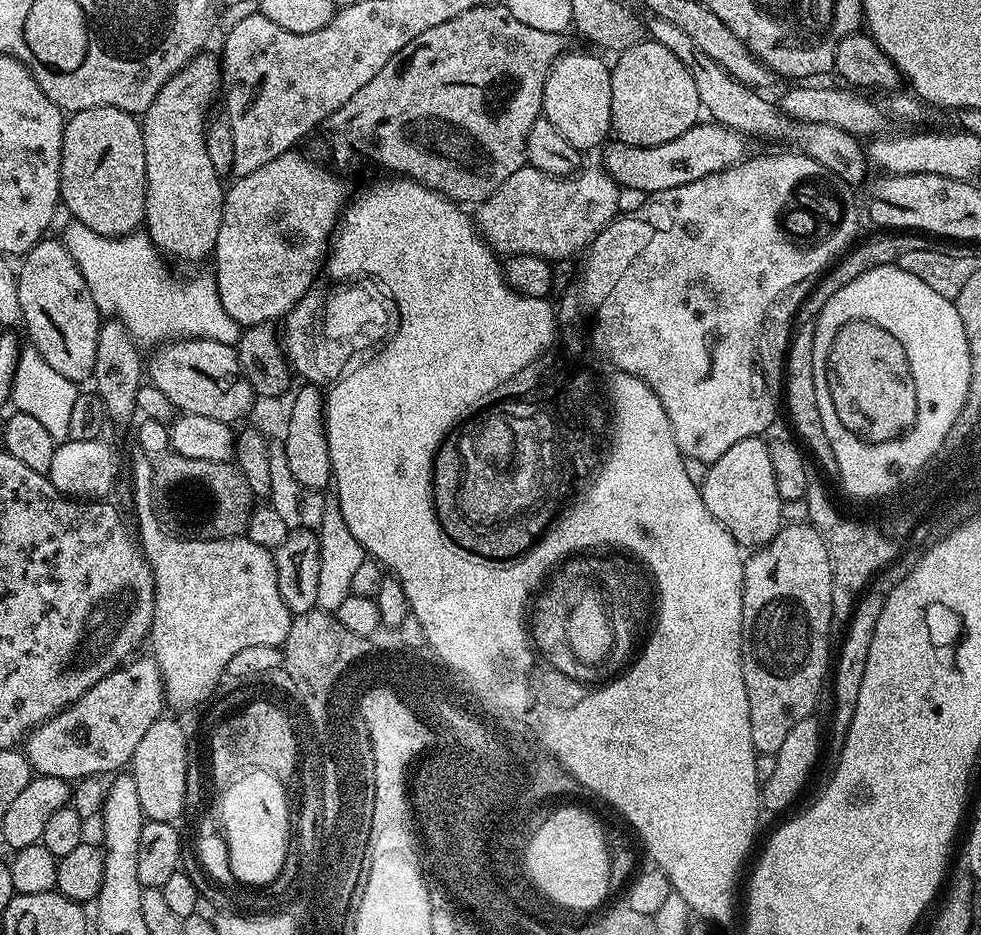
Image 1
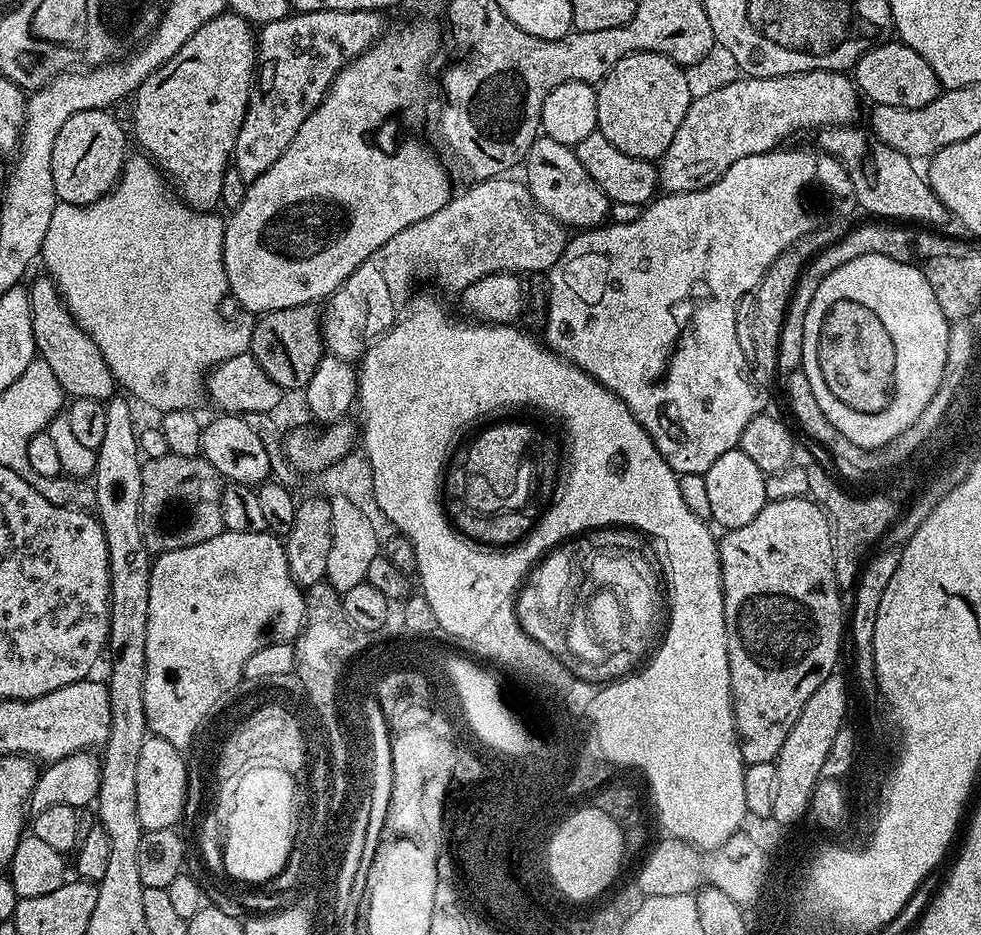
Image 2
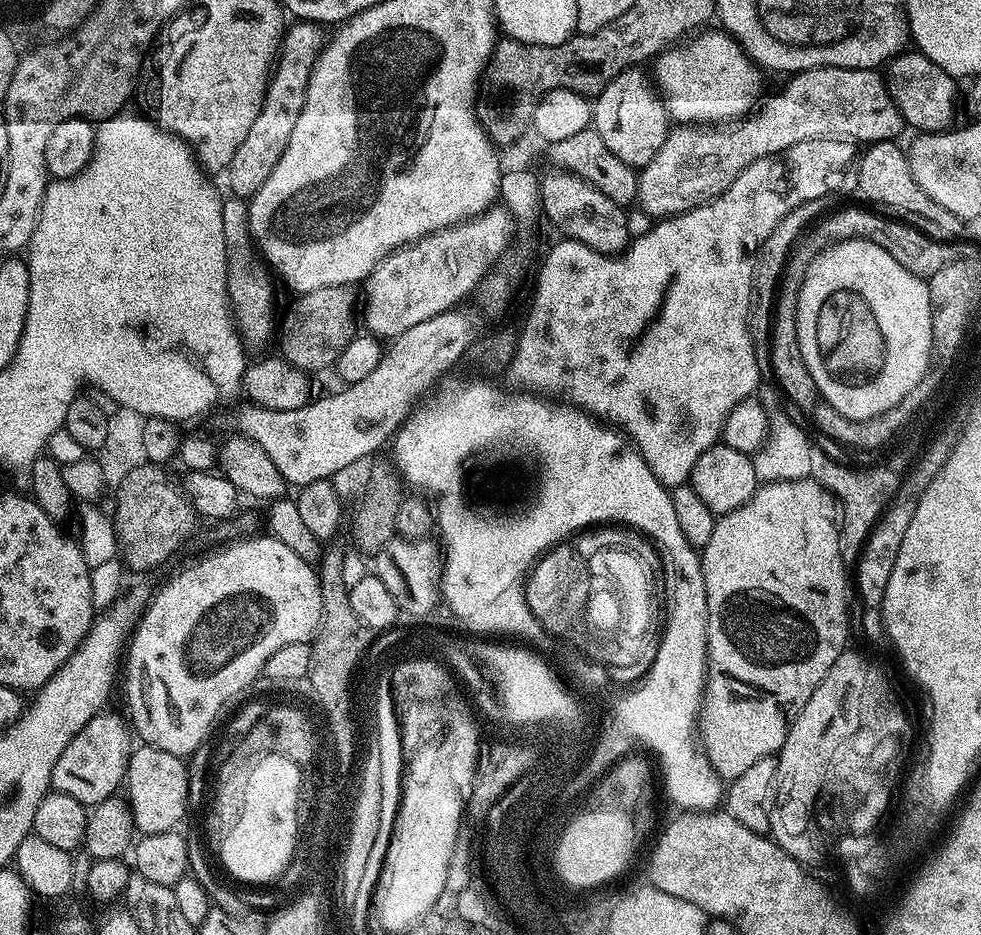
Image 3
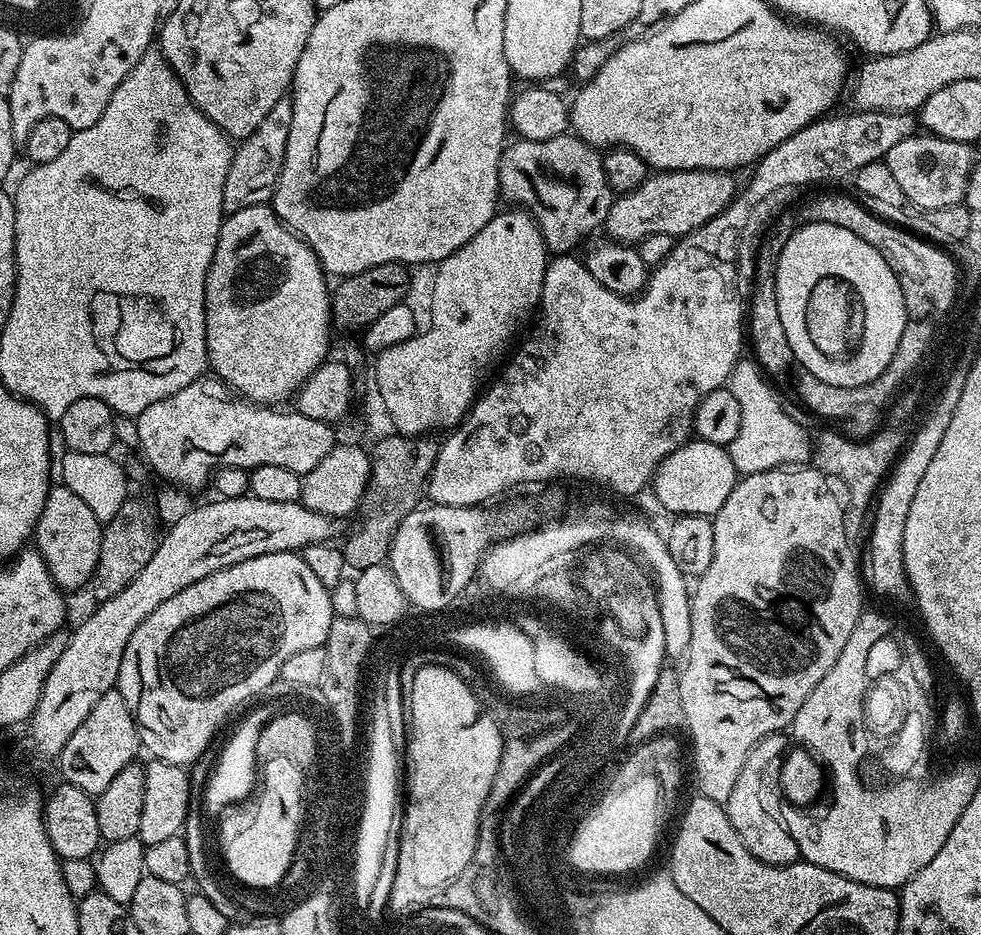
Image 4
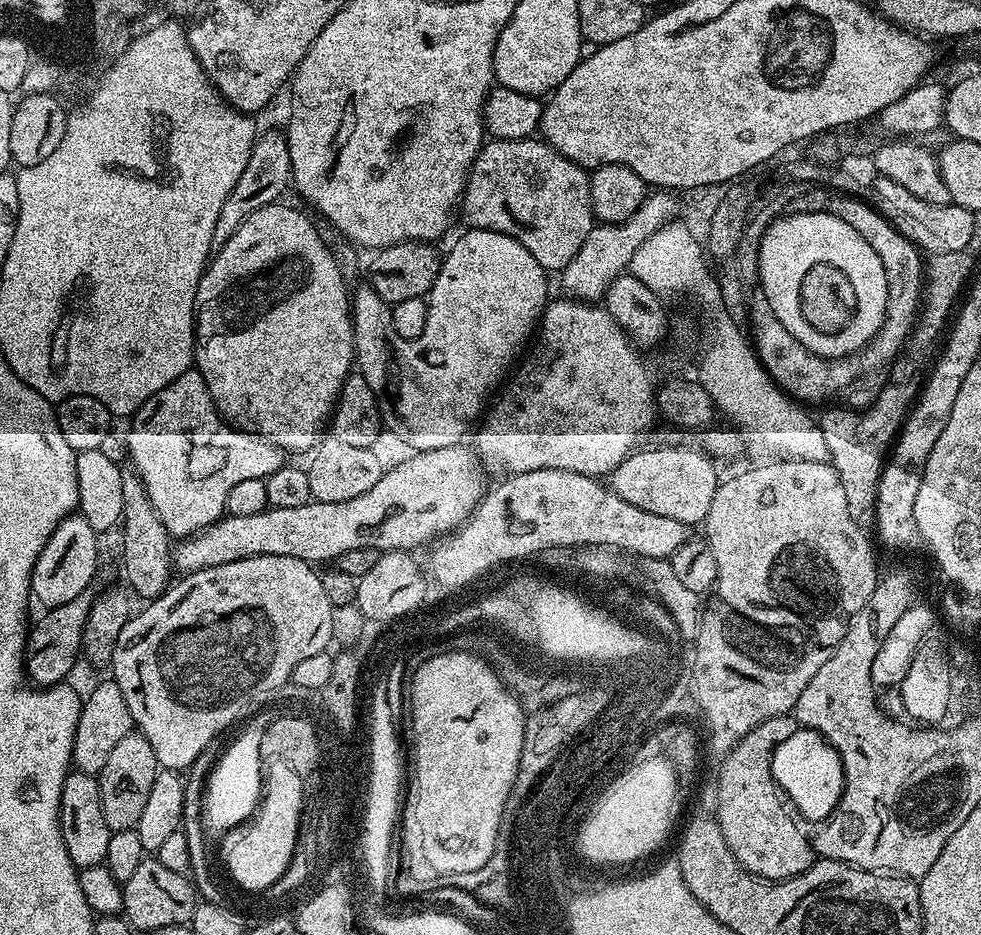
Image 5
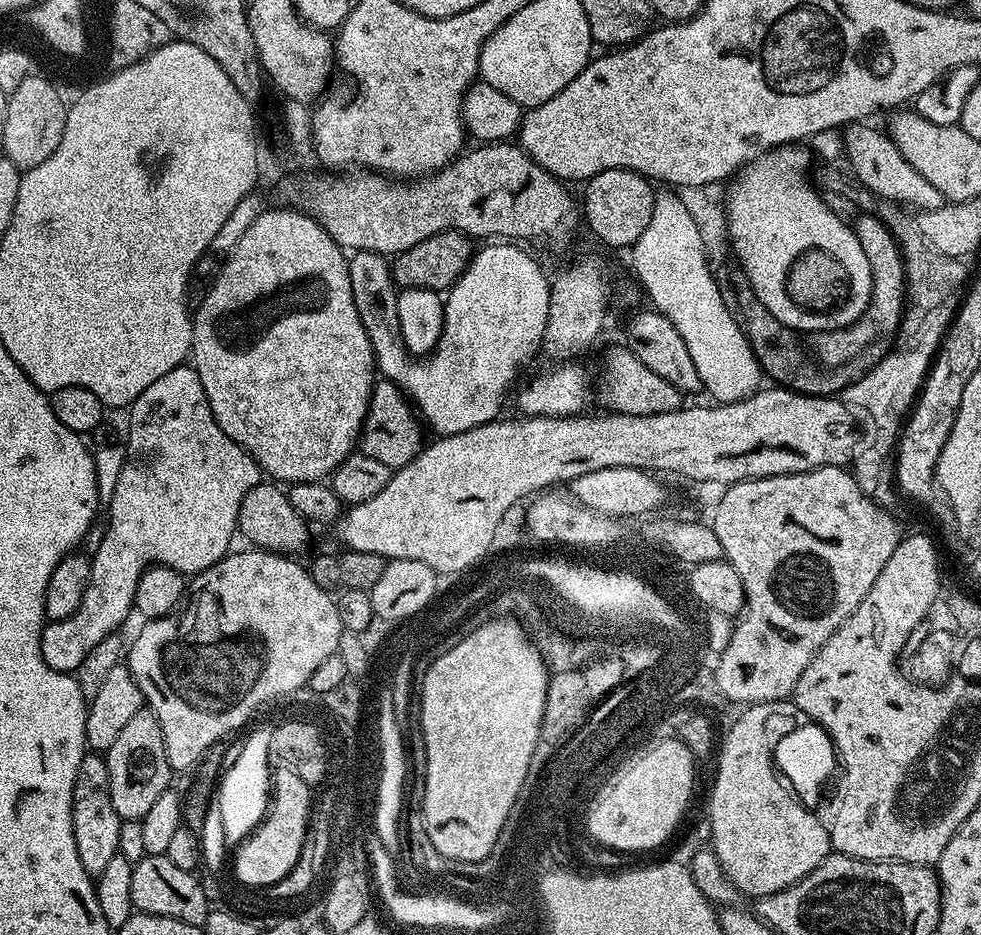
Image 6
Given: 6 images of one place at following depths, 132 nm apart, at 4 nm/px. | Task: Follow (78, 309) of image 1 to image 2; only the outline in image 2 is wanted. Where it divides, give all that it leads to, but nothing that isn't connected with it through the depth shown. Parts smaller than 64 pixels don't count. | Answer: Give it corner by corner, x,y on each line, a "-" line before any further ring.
41,274
28,286
34,338
39,357
47,362
62,392
76,399
92,398
107,402
116,394
116,383
92,336
82,330
70,314
51,277

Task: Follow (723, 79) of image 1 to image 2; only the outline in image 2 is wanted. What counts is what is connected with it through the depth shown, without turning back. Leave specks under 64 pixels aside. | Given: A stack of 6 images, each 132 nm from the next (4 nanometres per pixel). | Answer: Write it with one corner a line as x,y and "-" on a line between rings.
833,126
826,132
826,136
828,136
826,151
828,155
839,160
840,165
845,168
846,174
849,175
849,180
854,186
857,205
863,211
865,208
866,211
873,212
876,215
873,217
887,218
892,222
915,222
920,226
940,226
936,224
944,224
950,220
950,213
946,210
944,203
934,194
934,190
922,175
921,169
919,172
912,165
915,164
913,157
886,146
886,142
869,134
865,129
864,132
860,126

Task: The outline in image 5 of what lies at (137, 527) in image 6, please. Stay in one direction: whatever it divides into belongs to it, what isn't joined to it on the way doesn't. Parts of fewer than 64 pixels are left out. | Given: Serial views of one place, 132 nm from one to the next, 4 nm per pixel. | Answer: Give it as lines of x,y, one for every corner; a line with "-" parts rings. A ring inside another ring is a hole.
195,370
184,372
174,382
170,382
170,386
158,390
158,394
149,398
131,417
130,423
130,464
141,476
146,494
149,495
158,518
162,520
163,526
166,526
172,538
187,538
201,532
203,528
209,528
225,515
230,490
234,490
238,482
247,482
250,478
264,480
286,463
283,448
274,446
254,432
234,428
222,419
202,374
-
85,594
66,602
57,608
49,608
40,621
33,623
26,645
26,675
33,685
51,686
67,681
72,667
76,664
76,656
81,655
84,642
84,627
94,600

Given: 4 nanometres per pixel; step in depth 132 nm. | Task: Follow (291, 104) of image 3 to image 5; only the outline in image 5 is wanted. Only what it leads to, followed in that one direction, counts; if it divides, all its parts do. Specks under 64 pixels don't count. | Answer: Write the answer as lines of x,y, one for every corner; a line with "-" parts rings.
283,131
264,132
257,135
254,146
250,150
250,158
246,162
246,170
238,182
234,182
234,190
230,190
230,198
222,205
222,211
218,213
218,222
214,222
214,234
212,235
212,247
217,249
254,214
254,210
262,210
262,206
277,203
280,196
287,188
290,188
292,178
292,163
290,162
290,150
288,149
288,138

